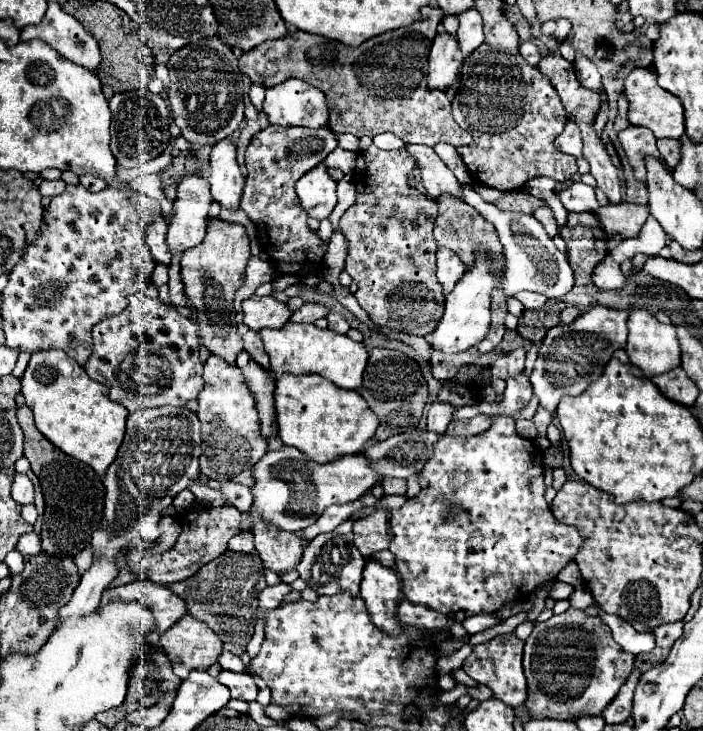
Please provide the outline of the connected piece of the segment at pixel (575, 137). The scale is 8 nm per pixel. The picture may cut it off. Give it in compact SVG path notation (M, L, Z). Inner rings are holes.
M566 123L564 131L556 137L554 147L566 155L574 155L576 159L582 157L582 139L580 139L580 131L574 123Z

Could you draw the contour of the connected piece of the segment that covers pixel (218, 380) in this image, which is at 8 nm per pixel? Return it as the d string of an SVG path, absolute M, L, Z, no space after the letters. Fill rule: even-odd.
M210 355L204 363L204 389L198 395L198 419L202 423L202 455L200 471L216 481L236 481L252 485L250 467L268 451L260 433L260 419L254 393L246 387L246 379L238 365L226 363L218 355Z

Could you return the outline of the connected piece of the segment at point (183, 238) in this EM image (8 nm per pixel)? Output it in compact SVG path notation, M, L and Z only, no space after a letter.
M186 177L180 181L166 235L172 255L182 255L182 251L204 239L210 201L210 183L204 177Z

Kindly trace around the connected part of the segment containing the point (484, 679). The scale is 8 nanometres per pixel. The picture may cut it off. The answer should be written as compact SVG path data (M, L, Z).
M514 633L498 635L486 643L476 645L472 655L464 661L462 669L480 685L490 687L496 699L504 701L510 707L518 707L526 701L526 675L522 671L522 647L524 641L520 641Z

